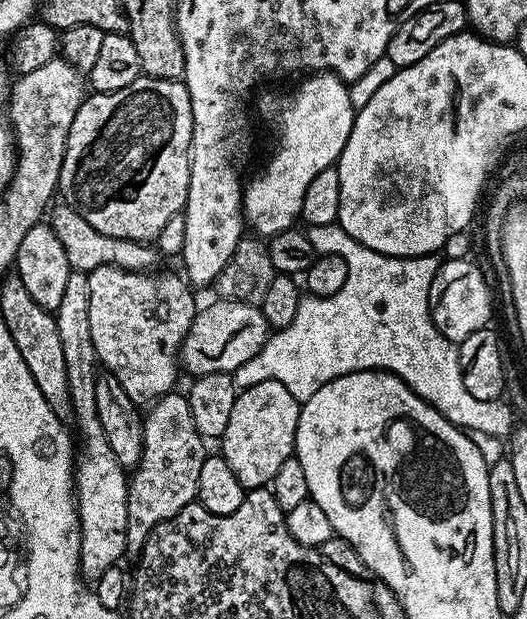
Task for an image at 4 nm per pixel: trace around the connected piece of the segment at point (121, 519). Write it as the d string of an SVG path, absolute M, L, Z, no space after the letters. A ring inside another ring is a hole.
M70 271L67 286L63 289L63 298L59 298L59 306L55 313L59 326L59 339L63 342L63 358L67 361L67 386L71 394L73 407L72 423L77 424L77 432L81 435L79 451L75 456L75 495L77 498L77 513L81 523L79 538L79 566L81 579L85 582L95 582L103 578L106 570L122 563L121 556L126 555L127 546L127 483L126 469L119 466L111 445L107 443L107 434L103 434L103 425L99 422L99 410L95 410L95 382L99 371L99 361L95 354L95 346L91 342L91 282L88 272Z

